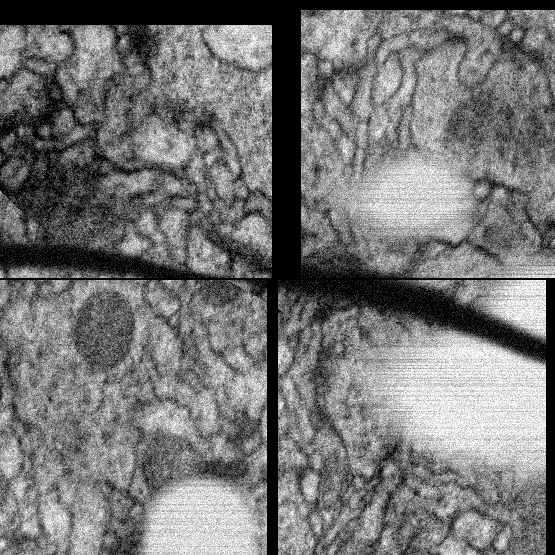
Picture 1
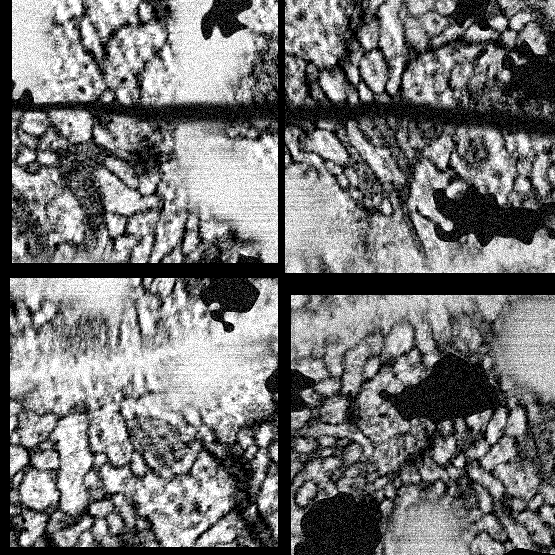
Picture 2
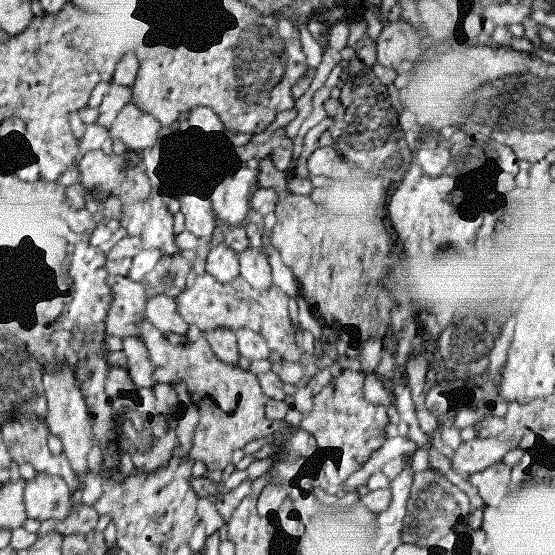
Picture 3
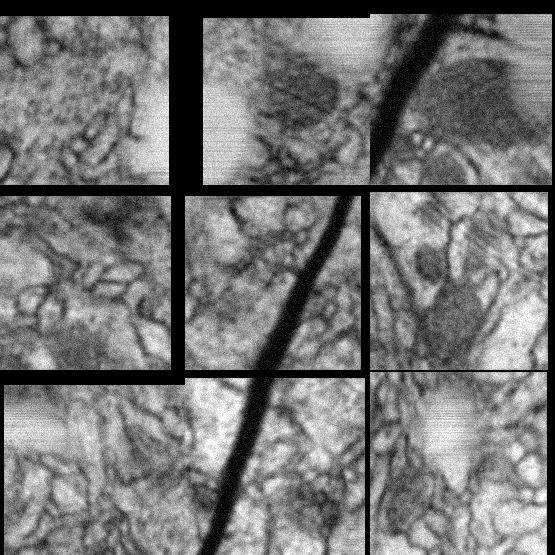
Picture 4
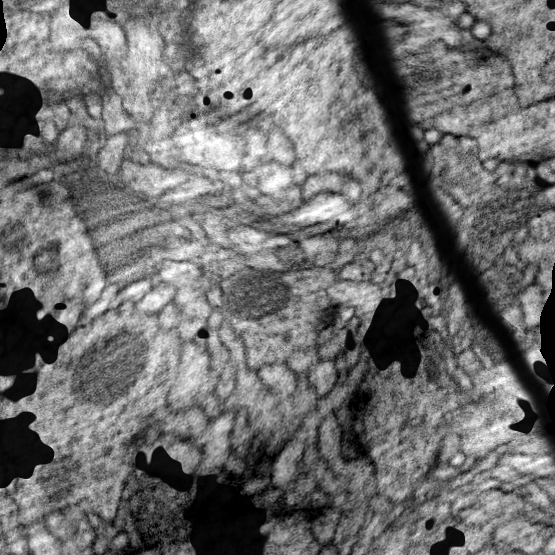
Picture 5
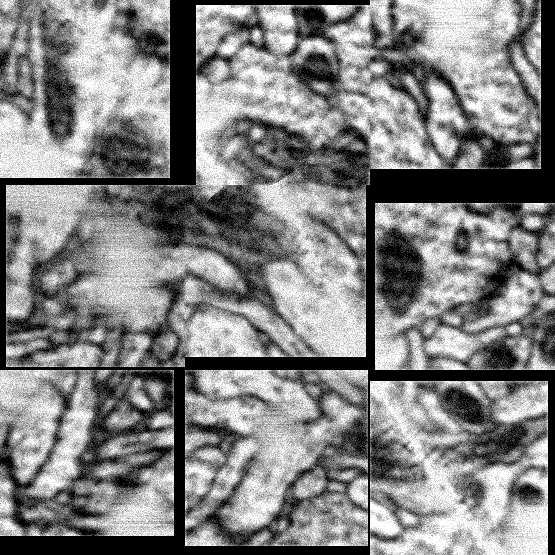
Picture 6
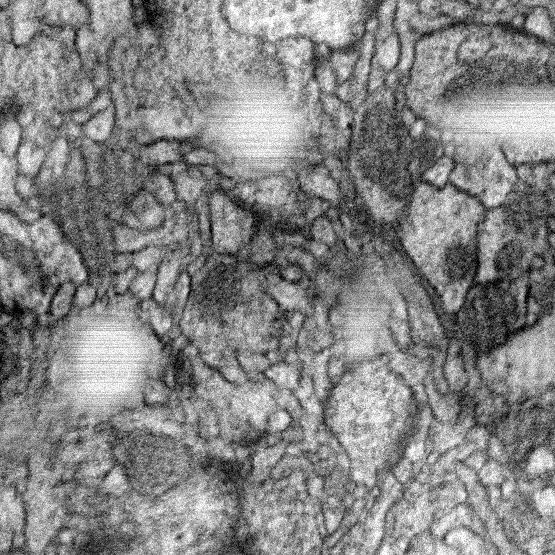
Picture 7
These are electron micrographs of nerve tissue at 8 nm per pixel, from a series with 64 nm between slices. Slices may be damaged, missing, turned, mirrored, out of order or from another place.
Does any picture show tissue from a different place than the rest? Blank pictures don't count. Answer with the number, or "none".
6

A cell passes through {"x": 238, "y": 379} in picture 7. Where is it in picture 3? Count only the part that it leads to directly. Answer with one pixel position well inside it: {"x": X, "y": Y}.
{"x": 224, "y": 345}

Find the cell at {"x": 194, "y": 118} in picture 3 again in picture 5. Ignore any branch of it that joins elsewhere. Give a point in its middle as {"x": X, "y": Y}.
{"x": 275, "y": 176}

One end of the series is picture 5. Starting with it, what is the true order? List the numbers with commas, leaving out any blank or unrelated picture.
5, 1, 7, 2, 4, 3

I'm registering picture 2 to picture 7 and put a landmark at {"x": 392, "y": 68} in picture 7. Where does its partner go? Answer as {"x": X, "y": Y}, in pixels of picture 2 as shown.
{"x": 380, "y": 94}

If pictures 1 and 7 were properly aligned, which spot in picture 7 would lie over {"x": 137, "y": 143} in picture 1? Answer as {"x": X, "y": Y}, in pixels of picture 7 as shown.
{"x": 153, "y": 115}

